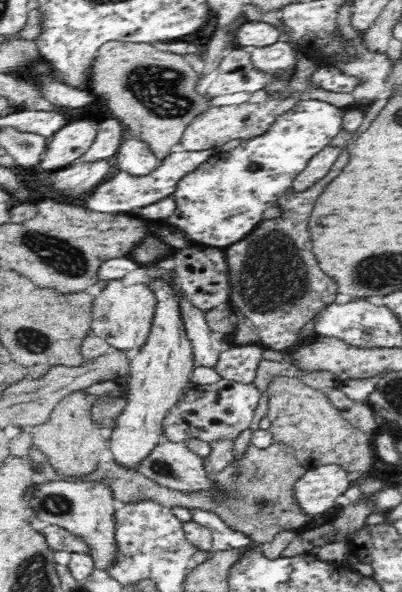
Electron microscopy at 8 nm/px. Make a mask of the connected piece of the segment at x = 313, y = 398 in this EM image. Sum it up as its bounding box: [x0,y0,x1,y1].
[266,376,376,473]

